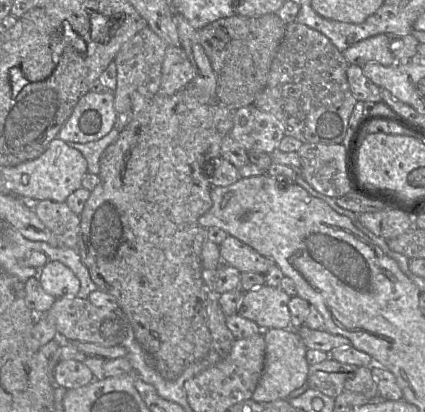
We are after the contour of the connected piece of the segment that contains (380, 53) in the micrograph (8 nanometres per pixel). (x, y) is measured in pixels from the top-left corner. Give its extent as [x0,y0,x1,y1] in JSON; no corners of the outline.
[343,34,397,66]

